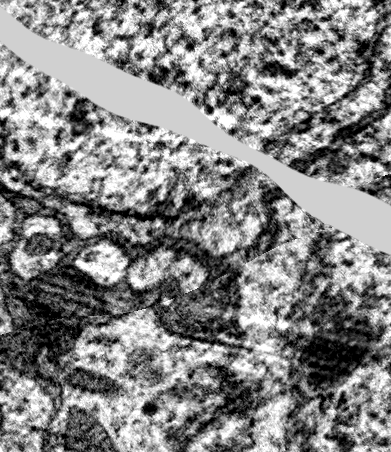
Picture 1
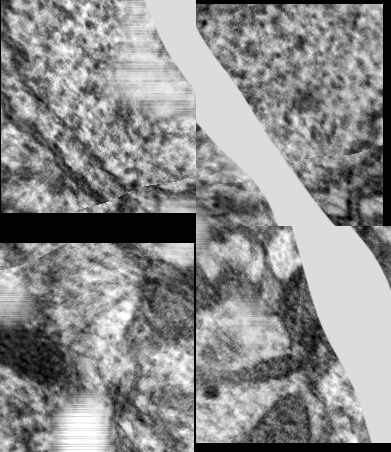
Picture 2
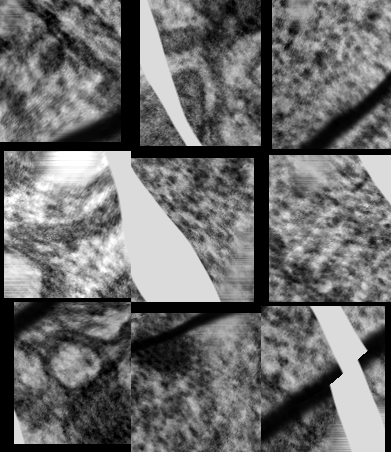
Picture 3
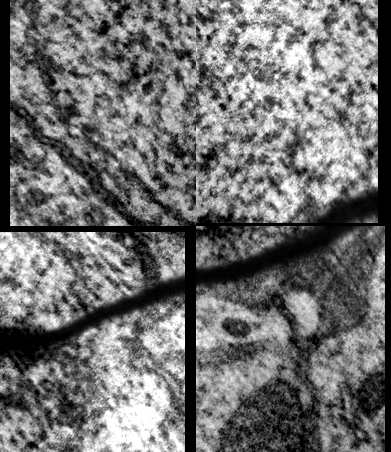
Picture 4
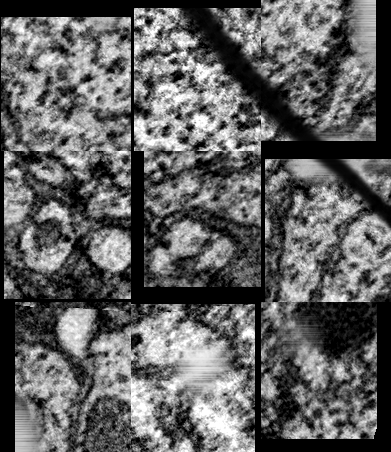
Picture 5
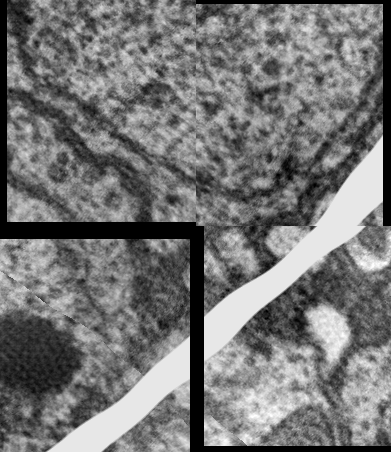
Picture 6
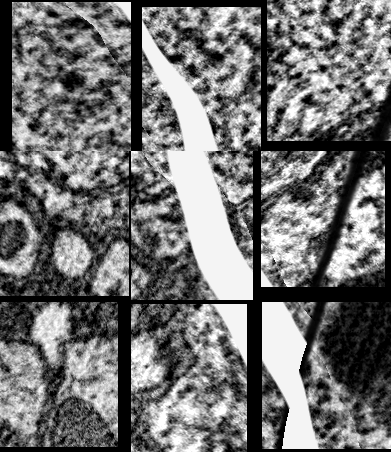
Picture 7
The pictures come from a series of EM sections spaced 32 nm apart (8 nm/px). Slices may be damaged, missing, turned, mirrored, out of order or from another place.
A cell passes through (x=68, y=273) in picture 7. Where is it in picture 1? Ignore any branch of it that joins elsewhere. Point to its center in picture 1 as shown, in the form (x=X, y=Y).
(x=104, y=263)

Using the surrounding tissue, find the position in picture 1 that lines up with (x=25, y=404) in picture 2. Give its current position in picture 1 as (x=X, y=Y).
(x=342, y=411)

